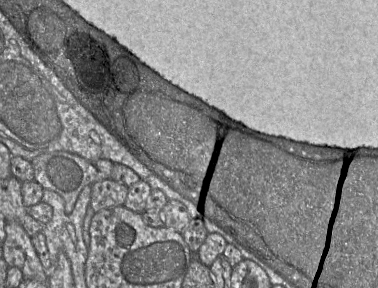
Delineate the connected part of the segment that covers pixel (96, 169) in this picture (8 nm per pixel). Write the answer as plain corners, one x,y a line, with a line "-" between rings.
64,151
44,153
30,161
34,170
34,181
43,189
59,194
64,200
65,213
73,211
77,198
85,186
109,179
114,164
109,160
86,160

